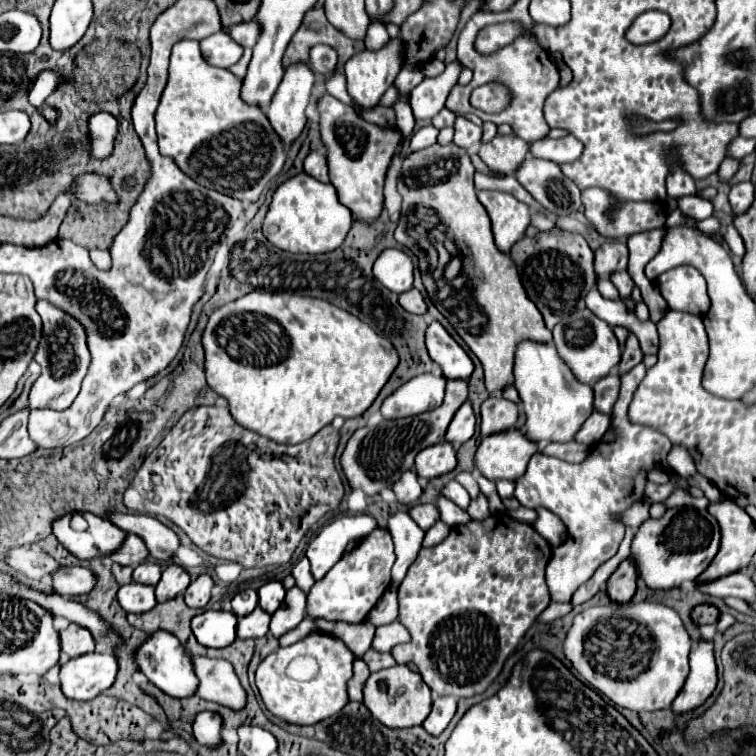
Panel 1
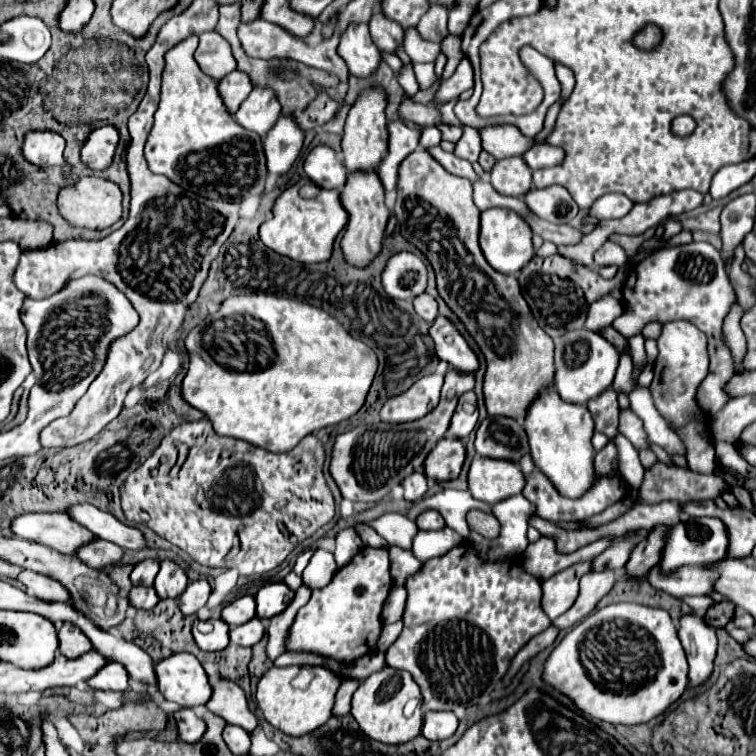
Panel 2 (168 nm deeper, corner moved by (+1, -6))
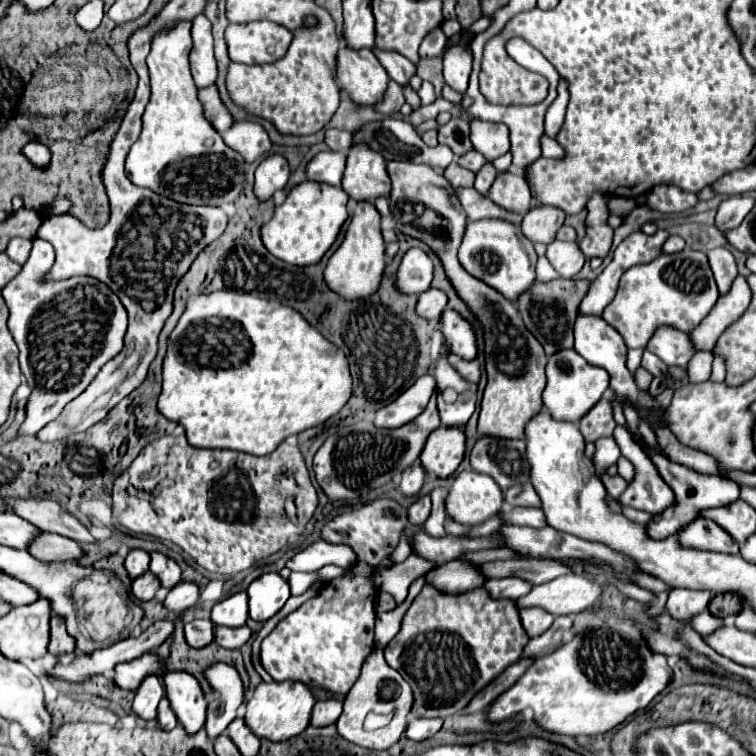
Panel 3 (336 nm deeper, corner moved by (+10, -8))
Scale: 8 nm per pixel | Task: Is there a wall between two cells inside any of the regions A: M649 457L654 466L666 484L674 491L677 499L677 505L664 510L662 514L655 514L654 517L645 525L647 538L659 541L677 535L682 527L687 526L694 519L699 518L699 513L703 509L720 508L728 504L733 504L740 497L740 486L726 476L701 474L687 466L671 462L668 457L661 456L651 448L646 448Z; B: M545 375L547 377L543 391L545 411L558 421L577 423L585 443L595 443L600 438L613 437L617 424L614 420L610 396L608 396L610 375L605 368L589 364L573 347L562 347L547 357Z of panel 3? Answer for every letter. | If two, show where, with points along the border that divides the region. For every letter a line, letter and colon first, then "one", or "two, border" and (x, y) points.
A: one
B: two, border (607, 394), (591, 408), (576, 422)

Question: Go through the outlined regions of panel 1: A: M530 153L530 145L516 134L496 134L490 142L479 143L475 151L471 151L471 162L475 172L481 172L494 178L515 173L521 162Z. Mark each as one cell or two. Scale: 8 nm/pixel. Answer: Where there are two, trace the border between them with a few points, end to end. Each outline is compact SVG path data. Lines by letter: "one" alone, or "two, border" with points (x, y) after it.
A: two, border (476, 150), (479, 158), (491, 170), (505, 174)

